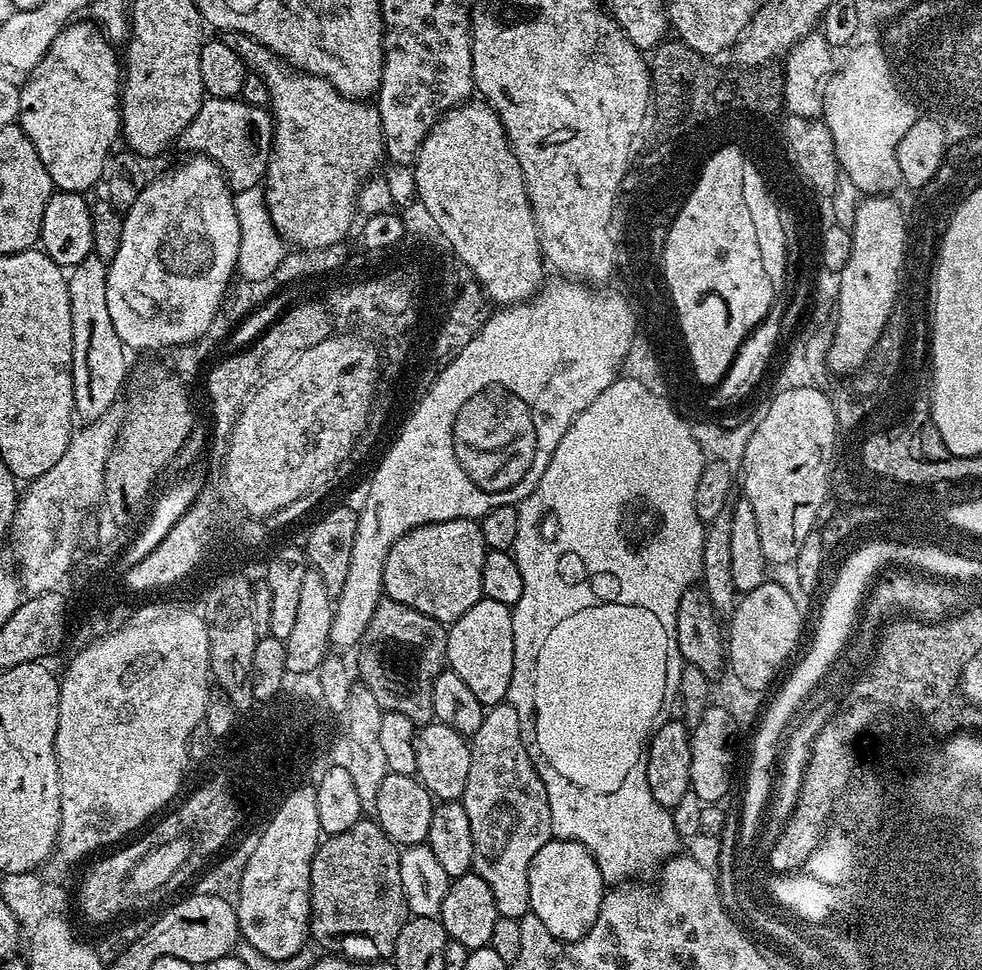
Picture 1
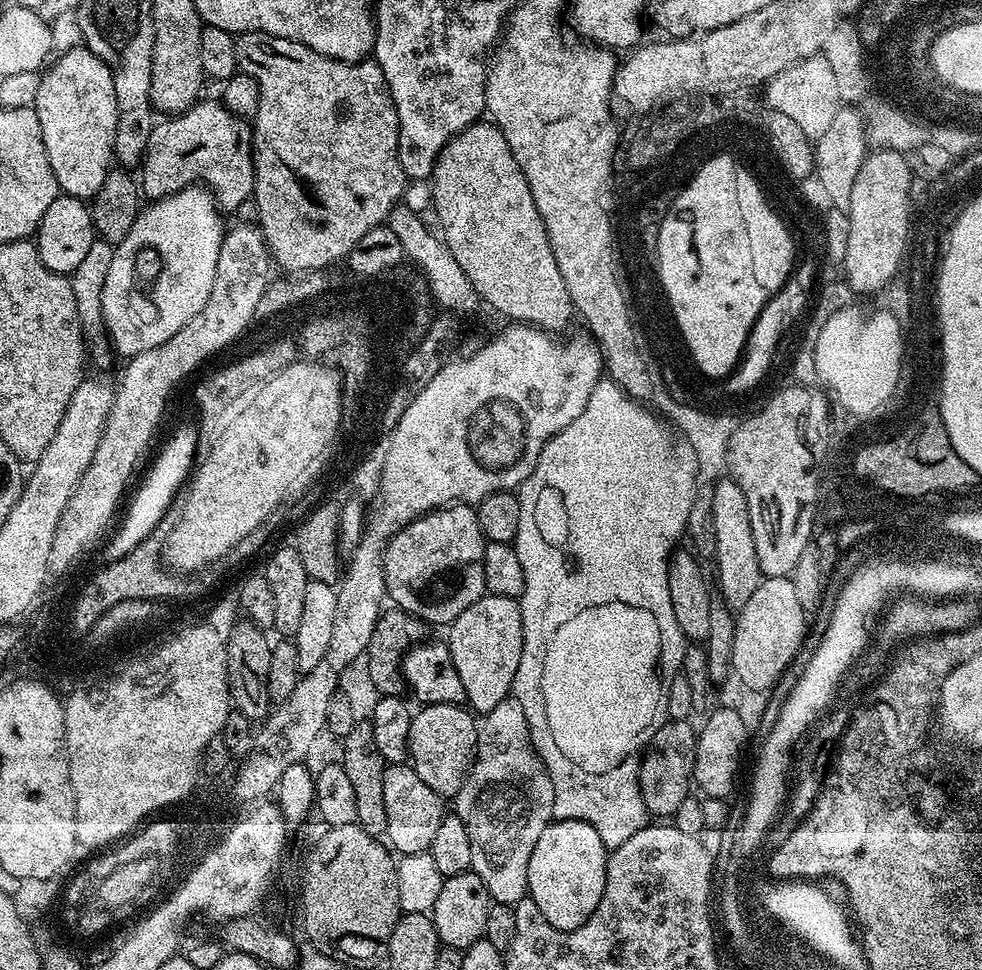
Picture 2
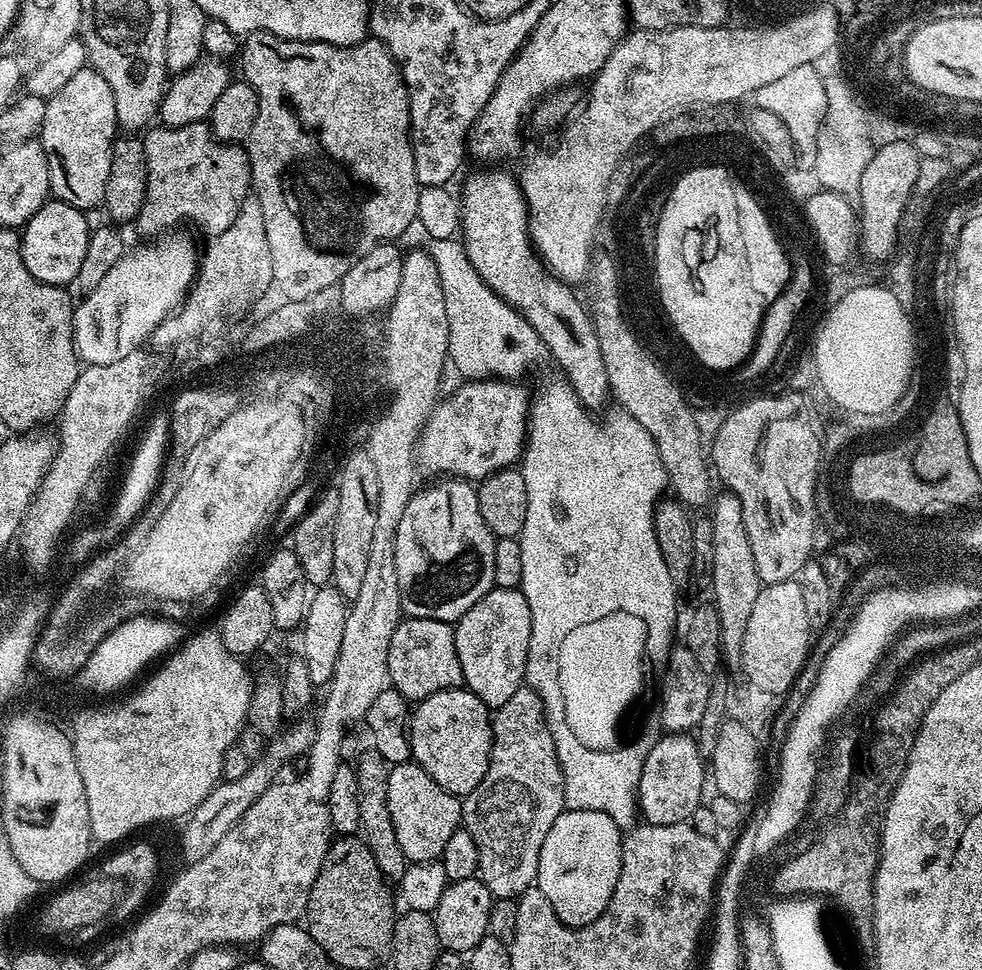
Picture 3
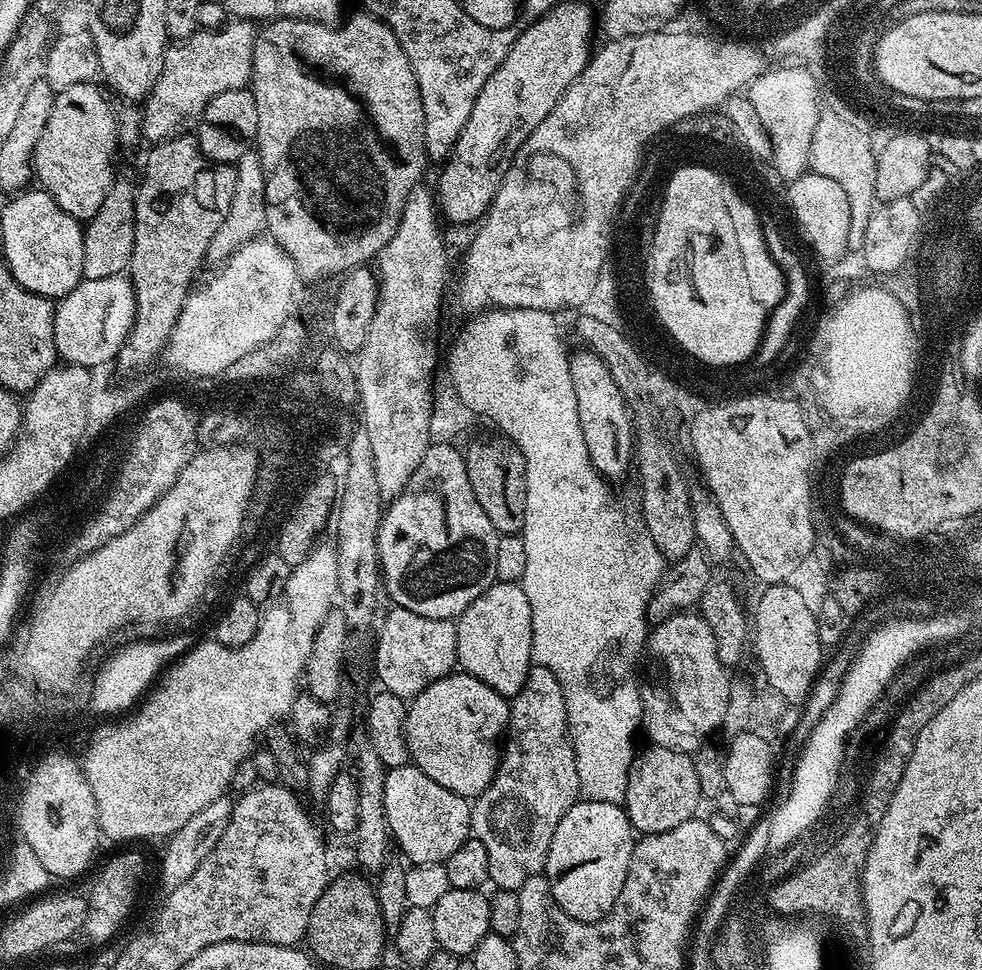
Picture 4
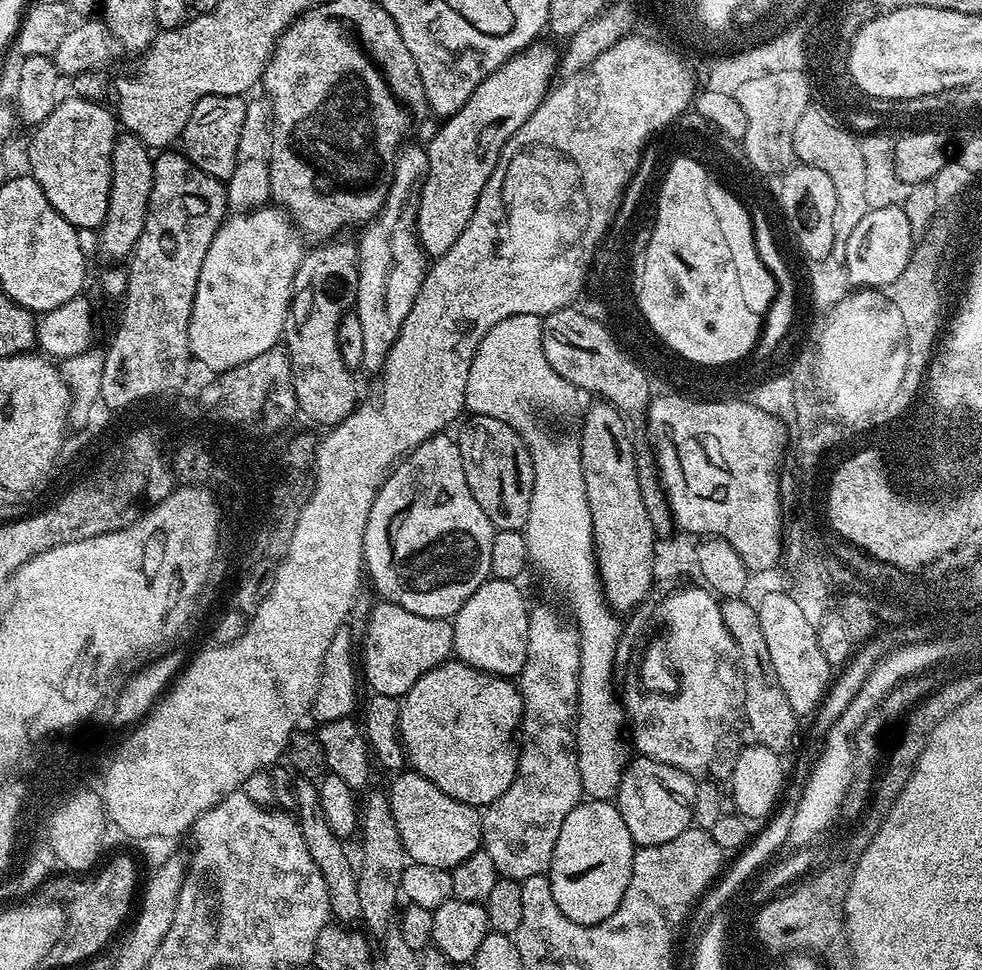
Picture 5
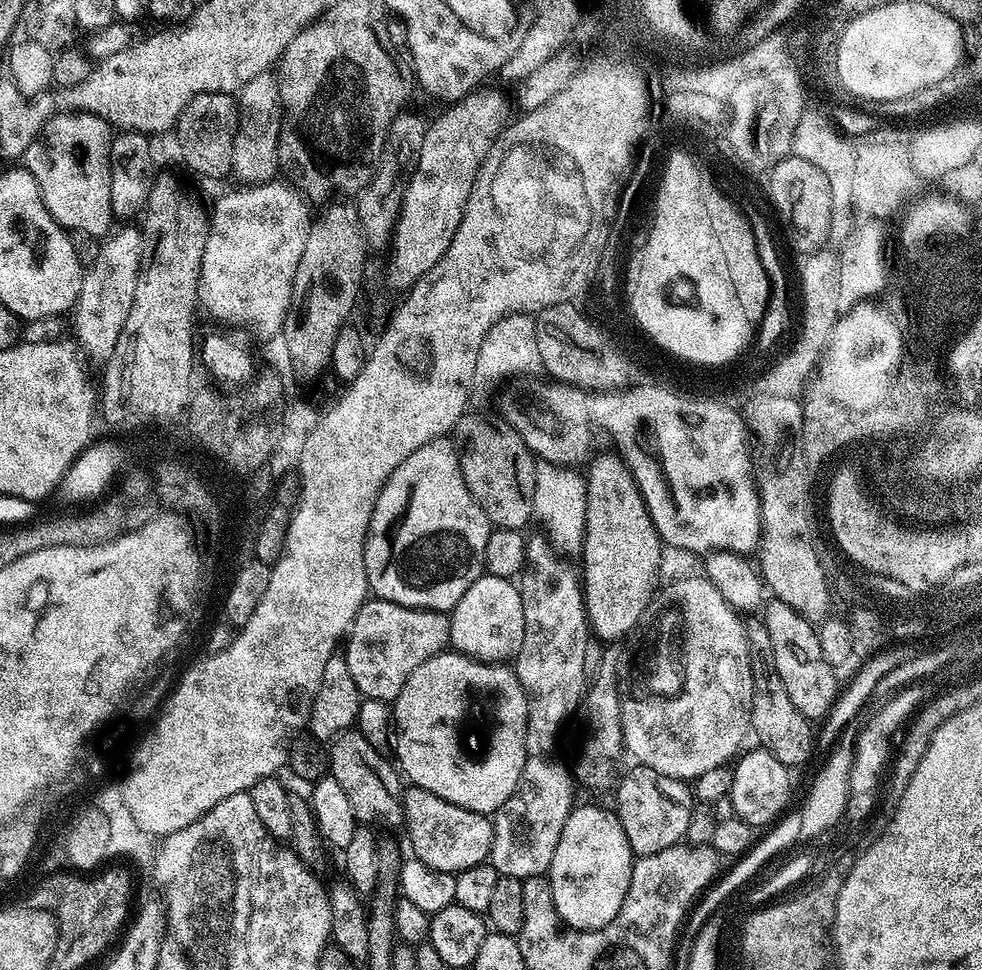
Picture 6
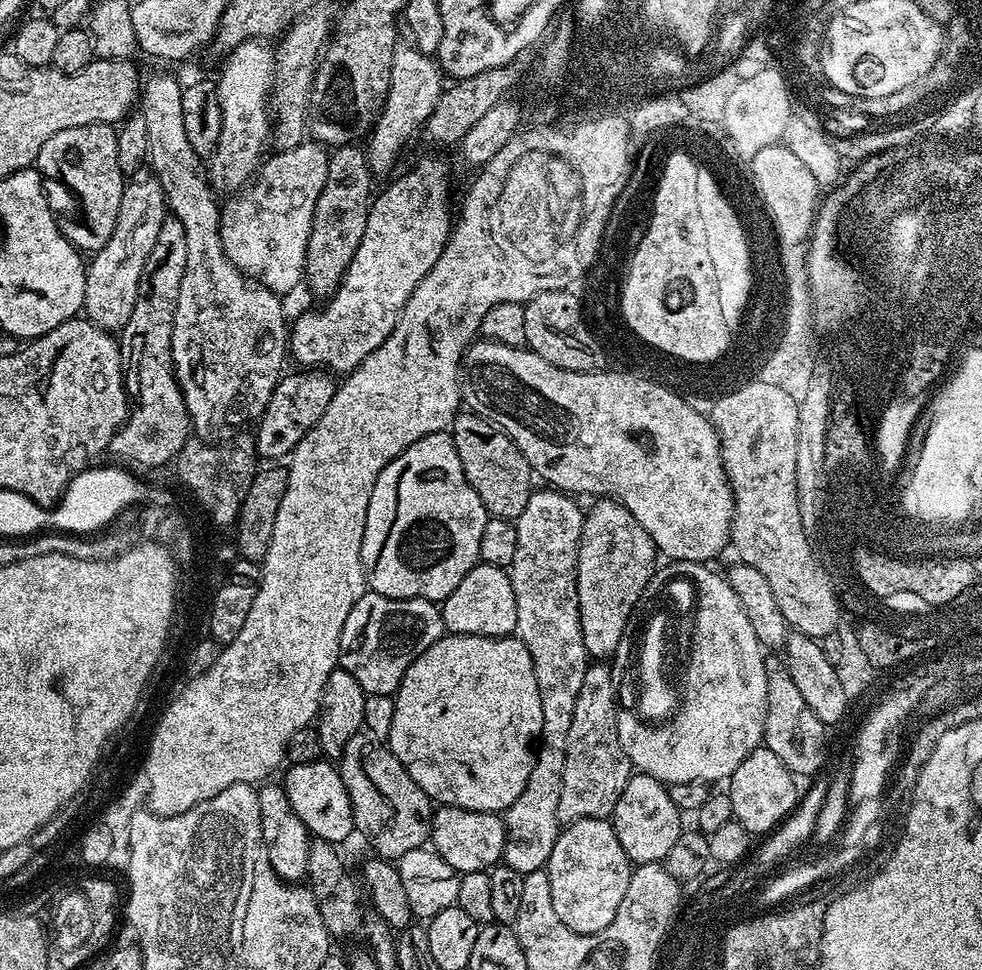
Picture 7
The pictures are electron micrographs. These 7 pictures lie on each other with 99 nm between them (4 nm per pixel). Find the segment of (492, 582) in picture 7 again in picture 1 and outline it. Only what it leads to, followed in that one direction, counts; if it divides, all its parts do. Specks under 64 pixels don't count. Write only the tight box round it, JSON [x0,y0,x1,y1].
[447,599,514,706]

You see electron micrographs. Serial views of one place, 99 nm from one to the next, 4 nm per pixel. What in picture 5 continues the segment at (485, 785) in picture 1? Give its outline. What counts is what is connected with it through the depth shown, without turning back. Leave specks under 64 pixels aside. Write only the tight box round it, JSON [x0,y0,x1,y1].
[482,604,584,880]

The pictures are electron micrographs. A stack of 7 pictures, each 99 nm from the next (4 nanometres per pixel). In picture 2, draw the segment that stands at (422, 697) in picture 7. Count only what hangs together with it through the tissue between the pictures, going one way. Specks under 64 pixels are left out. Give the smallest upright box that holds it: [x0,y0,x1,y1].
[408,704,478,798]

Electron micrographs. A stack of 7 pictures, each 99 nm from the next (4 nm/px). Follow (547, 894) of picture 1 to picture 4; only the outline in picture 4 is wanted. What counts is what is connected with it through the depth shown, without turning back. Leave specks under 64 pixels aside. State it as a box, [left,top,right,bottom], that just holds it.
[543,798,634,922]

